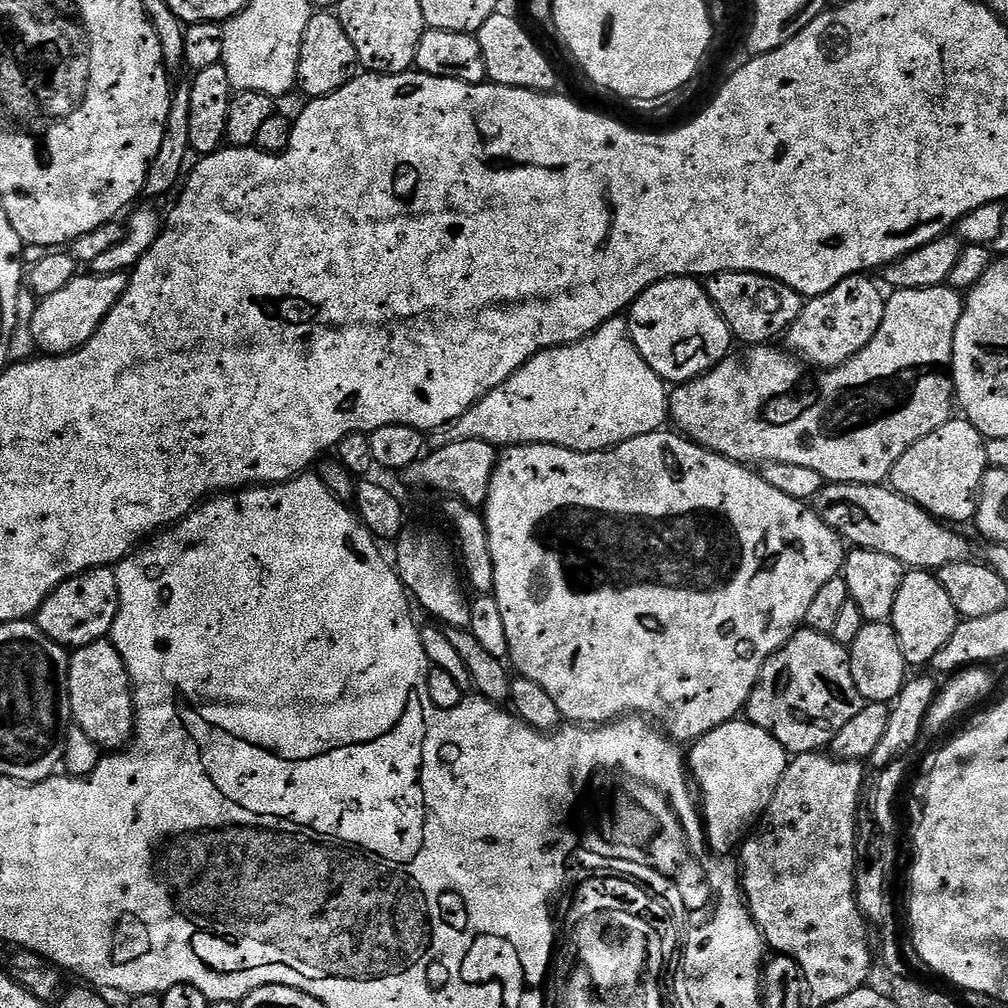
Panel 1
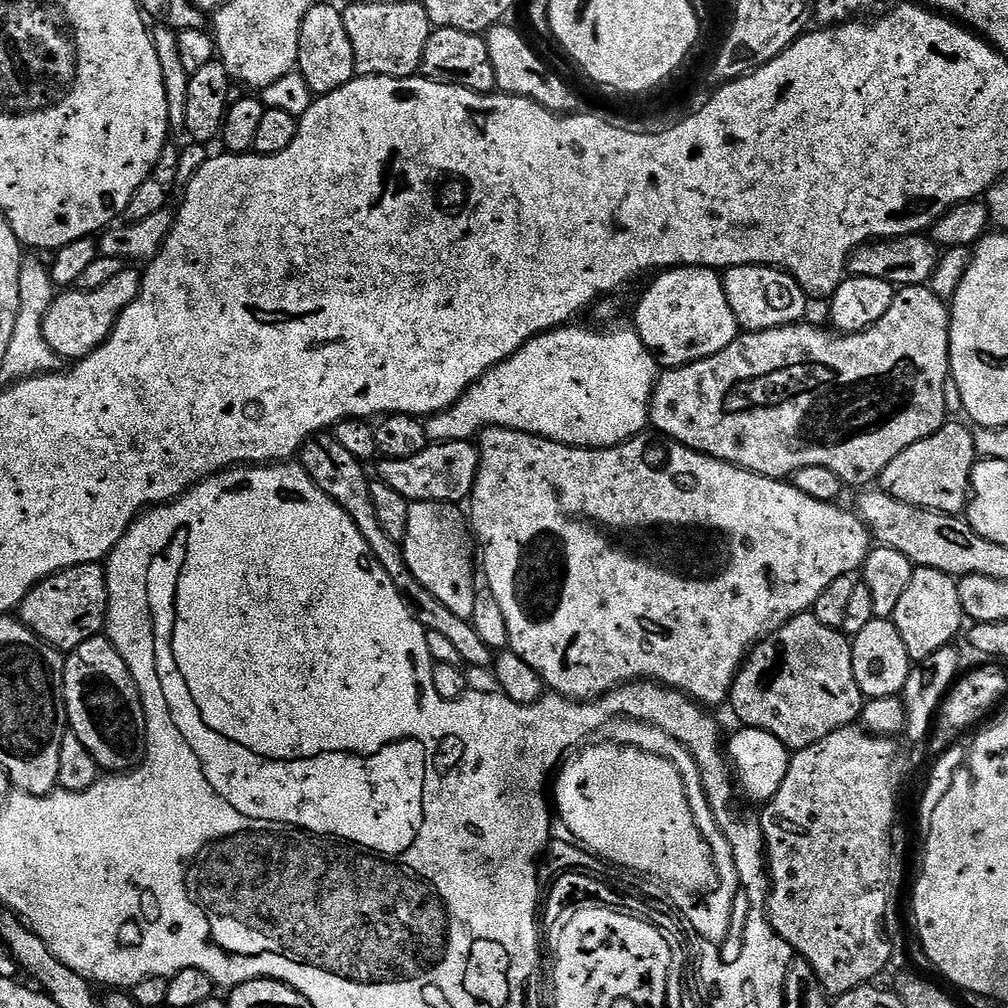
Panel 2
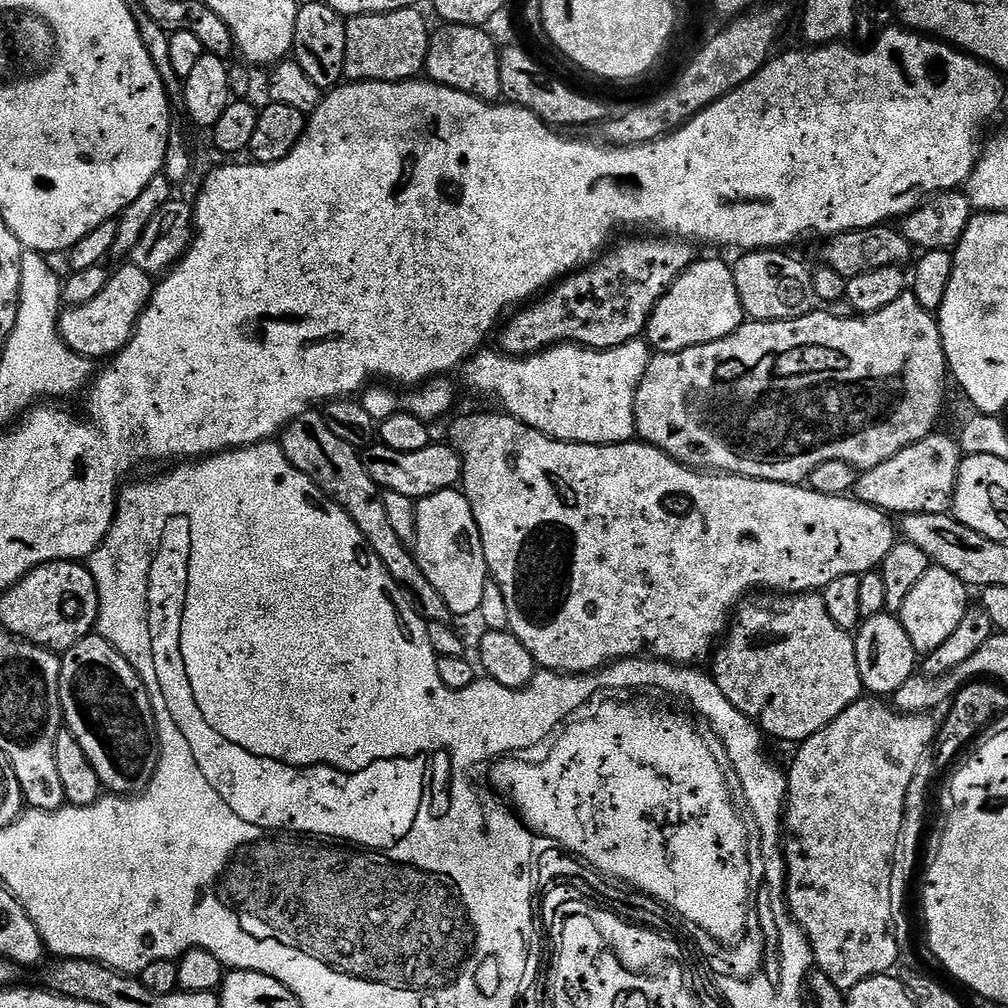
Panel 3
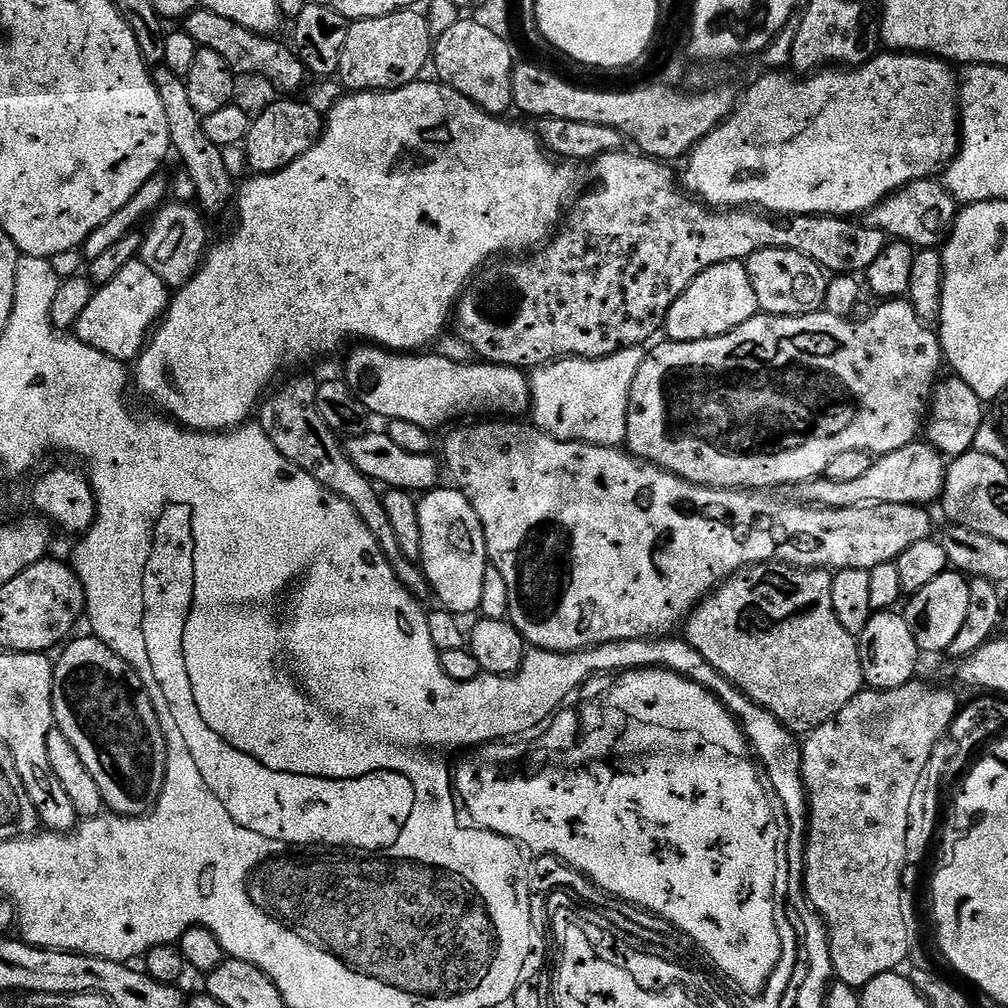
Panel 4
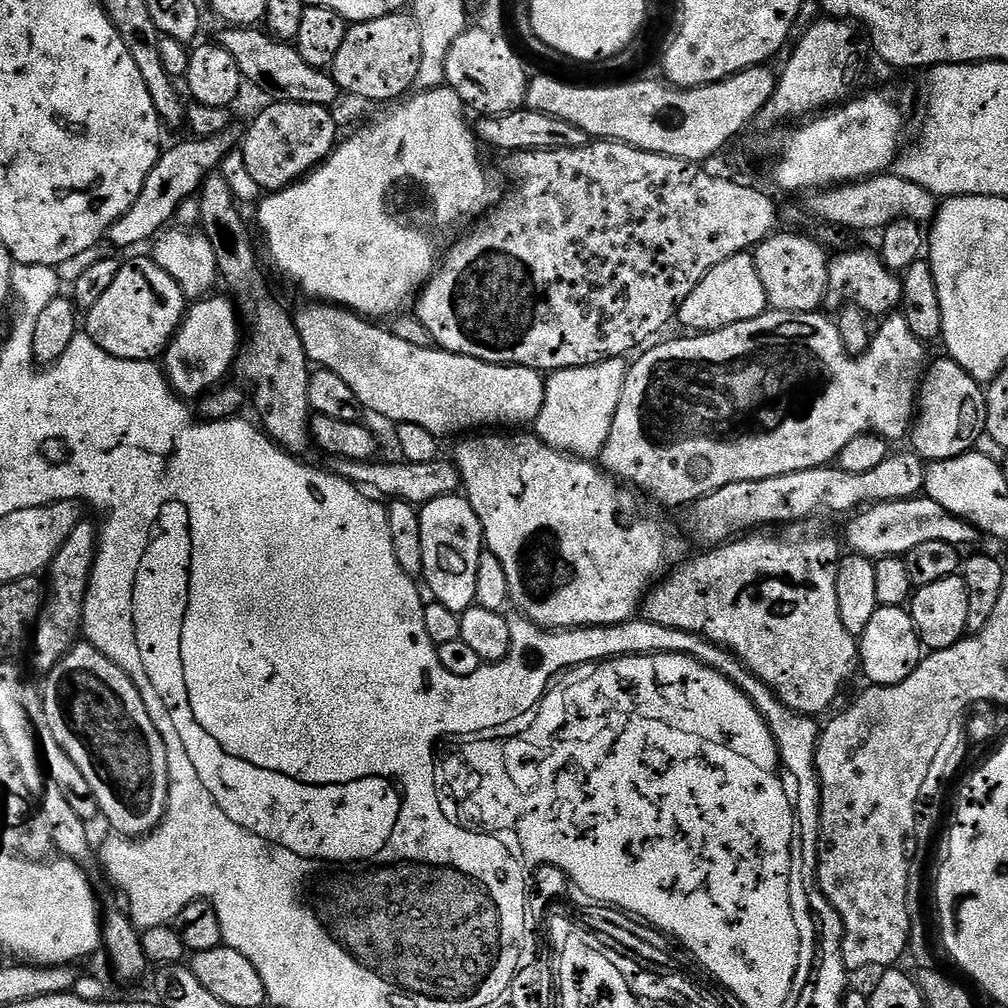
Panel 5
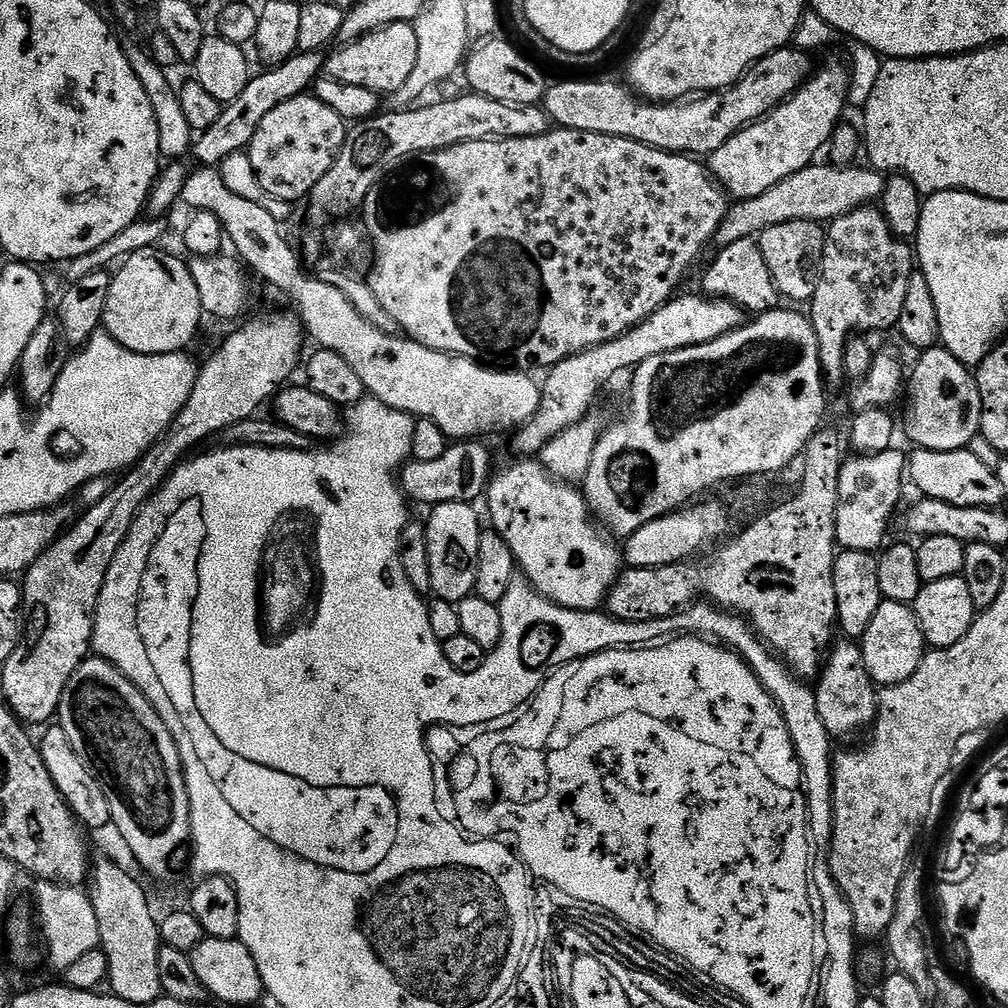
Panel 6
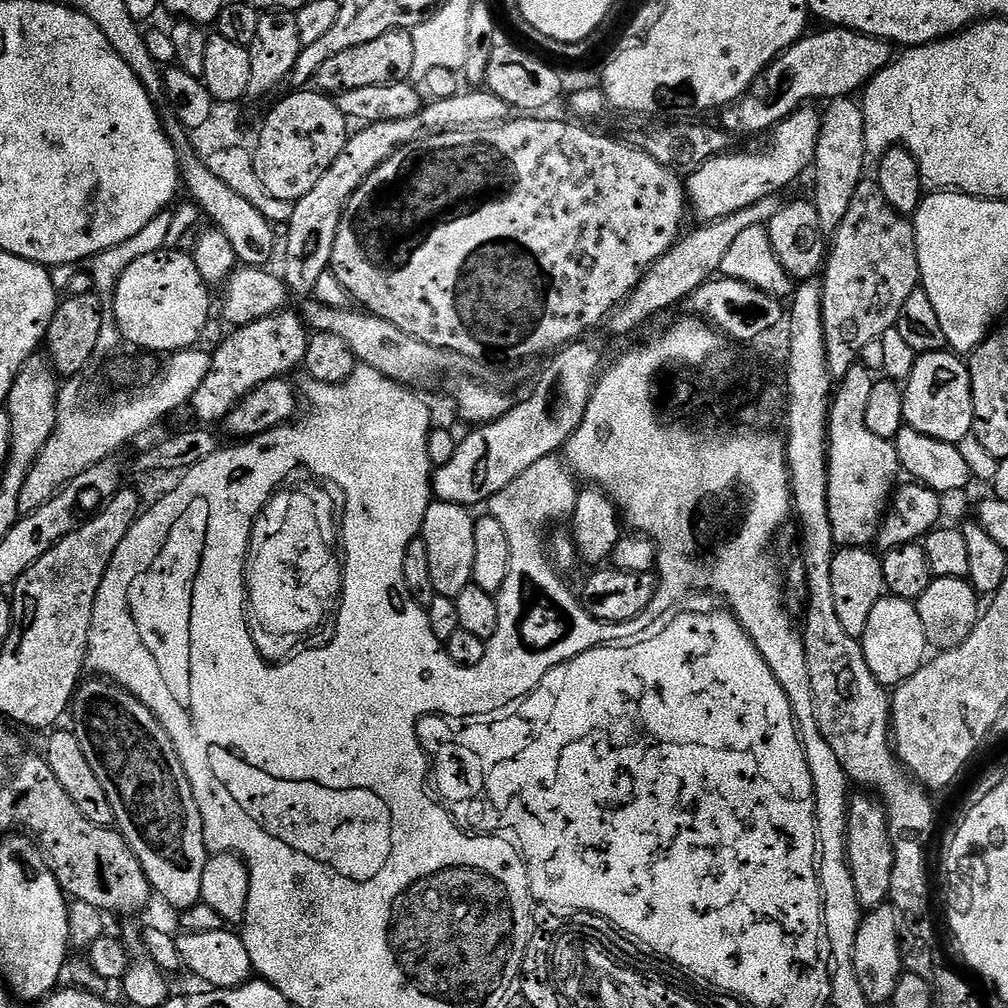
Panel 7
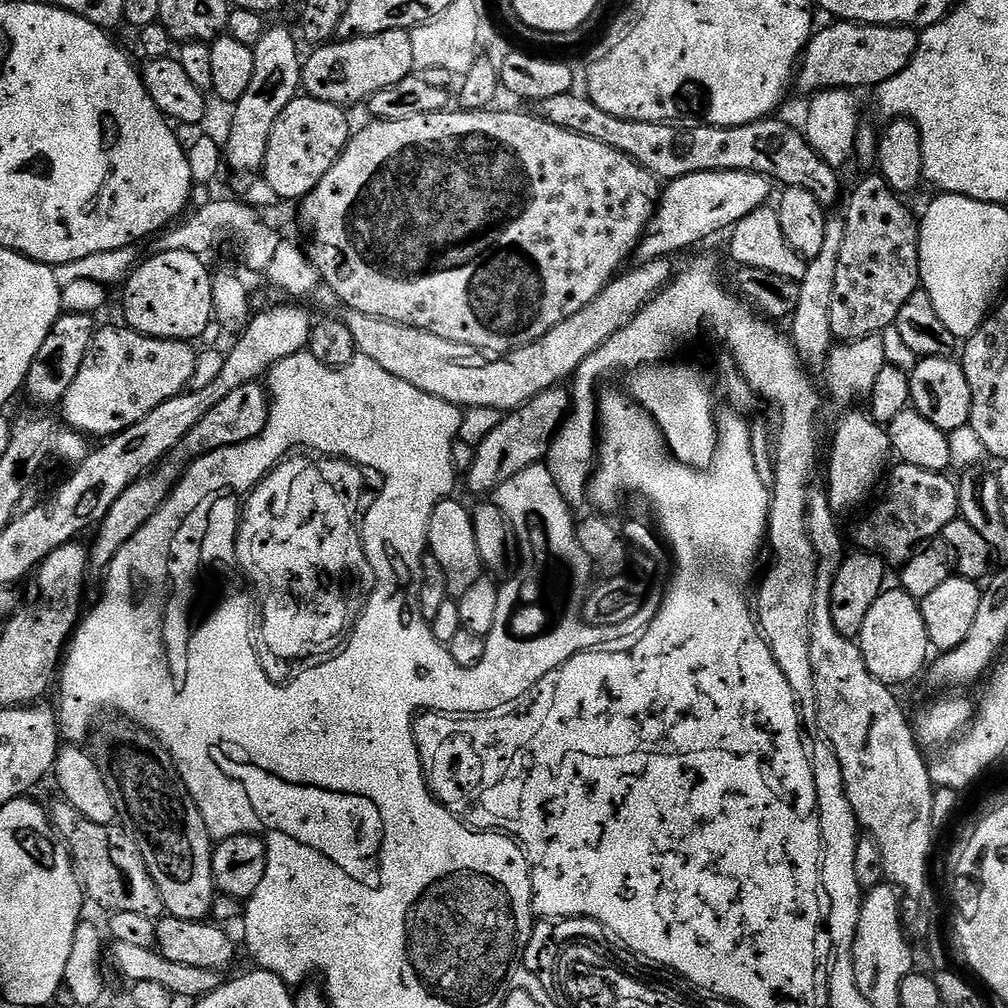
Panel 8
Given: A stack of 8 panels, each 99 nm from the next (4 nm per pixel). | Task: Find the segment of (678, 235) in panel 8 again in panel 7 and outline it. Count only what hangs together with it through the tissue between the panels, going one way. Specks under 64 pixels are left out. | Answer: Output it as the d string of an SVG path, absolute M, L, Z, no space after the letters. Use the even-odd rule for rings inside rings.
M805 106L797 110L794 114L790 114L784 119L780 124L777 124L775 128L772 129L770 135L767 137L768 140L768 152L736 152L737 150L729 150L724 153L723 156L715 156L710 158L710 162L706 162L701 168L696 169L695 172L691 173L686 180L686 191L690 201L691 211L694 216L697 216L697 221L707 222L709 220L717 220L718 218L726 218L730 214L738 214L738 210L746 210L746 206L754 206L754 202L762 202L762 198L767 196L774 196L783 193L783 188L788 188L804 171L811 169L813 167L816 158L816 147L818 146L818 134L820 133L820 117L821 113L819 111L815 112L815 107Z

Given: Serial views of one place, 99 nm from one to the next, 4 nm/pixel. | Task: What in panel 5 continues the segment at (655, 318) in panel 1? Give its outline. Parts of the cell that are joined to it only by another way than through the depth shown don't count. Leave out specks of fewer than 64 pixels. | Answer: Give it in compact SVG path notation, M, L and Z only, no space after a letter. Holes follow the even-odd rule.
M748 252L734 254L734 258L726 258L726 262L718 262L694 286L690 298L682 302L678 309L678 324L684 330L696 334L716 332L726 326L734 326L734 322L746 322L750 318L758 318L763 312L769 311L770 305L766 298L766 290L762 286L762 278L758 278L756 261Z

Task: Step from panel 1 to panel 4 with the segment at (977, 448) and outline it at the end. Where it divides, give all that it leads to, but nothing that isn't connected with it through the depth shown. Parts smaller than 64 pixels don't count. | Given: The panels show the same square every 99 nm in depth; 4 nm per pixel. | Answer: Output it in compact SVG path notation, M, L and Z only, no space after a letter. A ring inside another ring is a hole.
M913 442L902 446L902 450L894 450L890 454L873 459L870 470L866 470L864 477L858 478L855 482L834 482L827 478L805 480L803 484L795 485L791 489L791 499L818 508L862 508L866 504L919 504L921 506L932 506L935 500L937 503L943 497L947 473L948 464L943 453L927 442Z

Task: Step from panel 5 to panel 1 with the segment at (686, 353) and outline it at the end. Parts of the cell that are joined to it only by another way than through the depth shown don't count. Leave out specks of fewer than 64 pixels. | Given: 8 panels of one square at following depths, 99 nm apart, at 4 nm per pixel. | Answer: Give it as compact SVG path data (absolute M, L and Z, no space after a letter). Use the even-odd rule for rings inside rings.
M939 284L933 288L897 288L887 297L884 306L882 326L878 326L878 334L870 338L870 342L845 364L827 370L809 370L803 359L797 358L791 351L776 346L752 346L739 360L736 354L729 355L727 360L714 366L706 374L685 384L677 384L671 389L668 398L668 415L671 423L688 439L703 448L735 460L745 466L763 466L766 464L789 464L790 466L807 466L810 470L818 470L826 482L834 484L884 484L891 477L894 462L918 442L918 438L926 438L938 426L942 426L954 416L954 385L952 382L952 355L954 354L954 334L958 330L958 322L962 318L965 297L956 289Z

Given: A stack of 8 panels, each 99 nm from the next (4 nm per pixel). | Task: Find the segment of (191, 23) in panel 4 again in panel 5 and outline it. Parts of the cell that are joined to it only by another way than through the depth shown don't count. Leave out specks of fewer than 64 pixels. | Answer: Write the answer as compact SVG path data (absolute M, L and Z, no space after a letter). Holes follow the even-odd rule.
M228 26L222 30L216 36L217 43L234 54L241 77L264 88L277 101L293 100L295 104L331 109L341 97L341 90L334 82L331 71L310 66L295 46L269 34L263 27Z

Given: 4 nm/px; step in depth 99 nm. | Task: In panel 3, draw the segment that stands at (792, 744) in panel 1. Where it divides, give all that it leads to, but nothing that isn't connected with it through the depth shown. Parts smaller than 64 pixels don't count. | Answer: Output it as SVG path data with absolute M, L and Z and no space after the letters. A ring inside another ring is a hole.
M816 592L756 594L745 599L731 617L726 635L711 657L711 664L710 675L715 680L720 693L726 698L726 702L730 702L730 706L742 710L742 714L746 714L746 718L750 718L763 730L765 737L772 739L773 736L776 740L796 740L795 742L809 740L814 734L818 734L823 728L830 726L830 722L834 722L834 718L838 718L838 714L842 714L842 710L849 708L855 700L861 699L866 692L862 682L862 674L858 674L858 654L856 653L853 633L842 630L842 626L834 626L834 618L830 618L830 614L826 611L826 602L823 595Z

